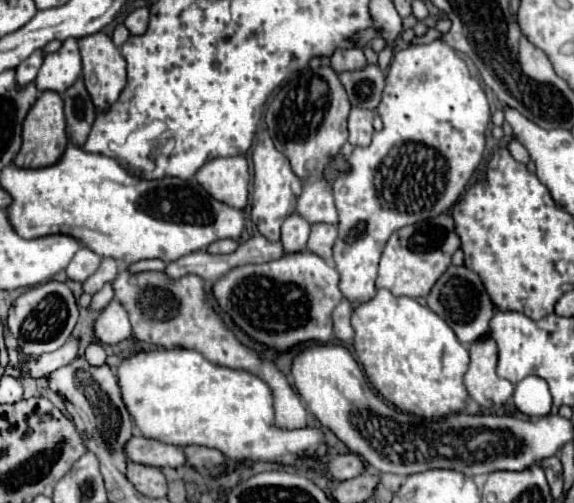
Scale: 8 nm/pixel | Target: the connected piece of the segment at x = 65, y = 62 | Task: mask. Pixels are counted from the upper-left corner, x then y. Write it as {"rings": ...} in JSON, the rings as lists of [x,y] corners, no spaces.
{"rings":[[[67,38],[59,52],[47,54],[35,78],[39,92],[53,90],[63,94],[81,76],[81,56],[75,38]]]}

